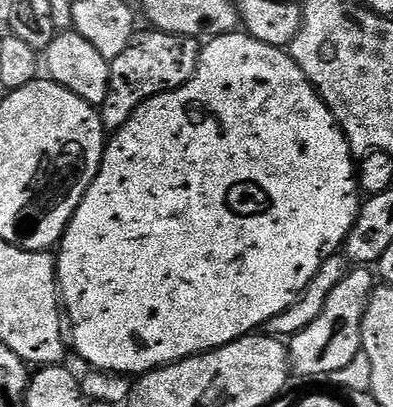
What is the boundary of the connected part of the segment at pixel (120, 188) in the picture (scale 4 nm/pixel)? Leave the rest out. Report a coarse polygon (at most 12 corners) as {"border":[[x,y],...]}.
{"border":[[207,39],[56,252],[137,378],[265,329],[356,157],[289,51]]}

